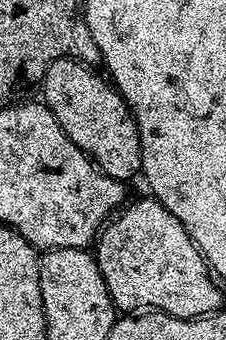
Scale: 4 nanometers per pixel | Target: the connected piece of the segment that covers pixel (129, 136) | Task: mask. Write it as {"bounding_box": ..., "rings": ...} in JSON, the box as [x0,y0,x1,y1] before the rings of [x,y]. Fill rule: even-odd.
{"bounding_box":[42,60,142,182],"rings":[[[55,60],[42,81],[42,103],[58,118],[58,126],[62,126],[70,142],[78,145],[101,172],[131,182],[141,175],[142,146],[136,119],[120,93],[96,70],[78,60]]]}

